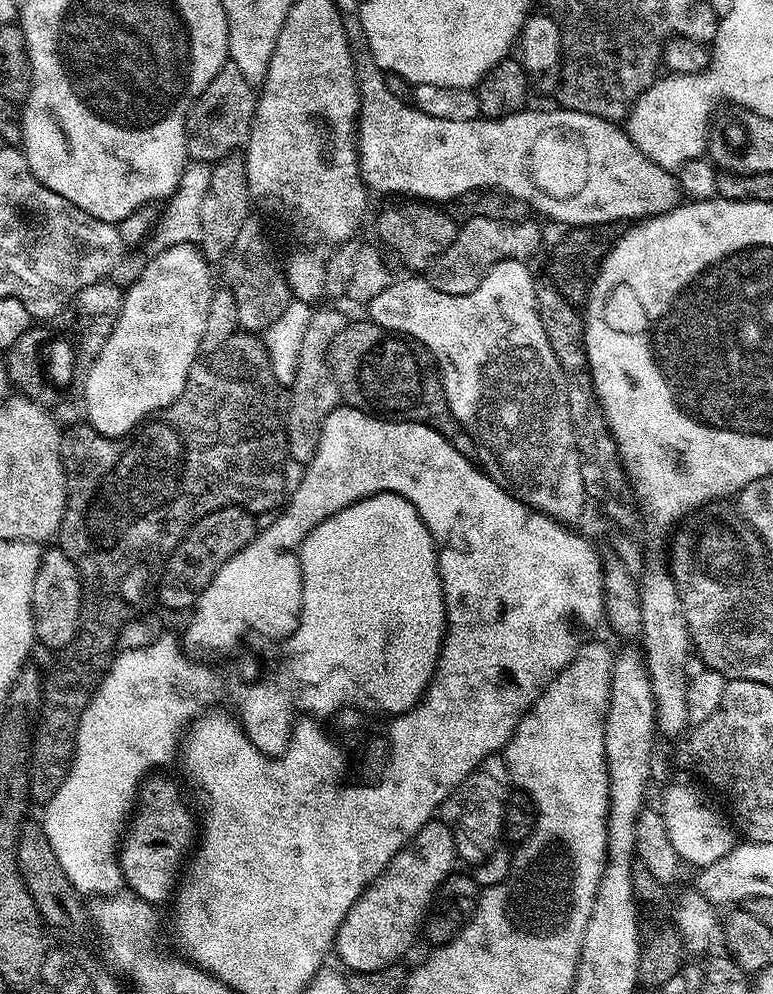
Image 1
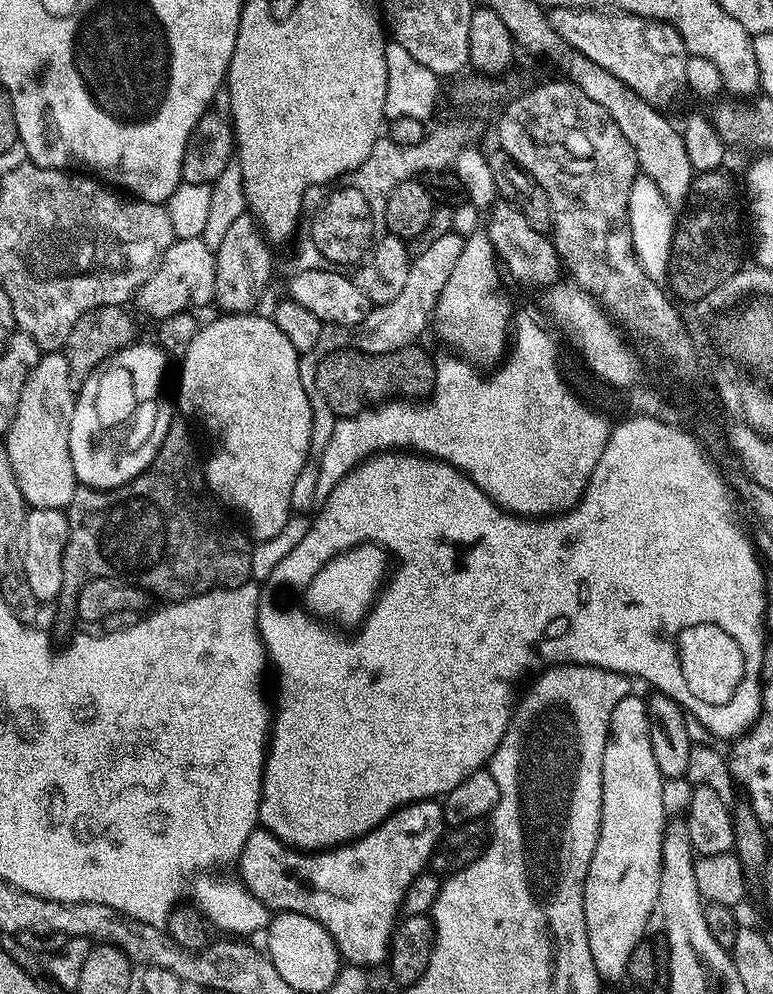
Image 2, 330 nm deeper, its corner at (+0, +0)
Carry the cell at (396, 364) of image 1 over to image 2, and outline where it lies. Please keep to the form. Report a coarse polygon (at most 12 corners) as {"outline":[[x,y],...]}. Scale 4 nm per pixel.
{"outline":[[353,346],[318,362],[316,390],[337,417],[397,398],[419,402],[436,360],[411,346]]}

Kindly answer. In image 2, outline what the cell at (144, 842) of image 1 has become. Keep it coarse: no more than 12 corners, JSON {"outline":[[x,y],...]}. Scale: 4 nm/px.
{"outline":[[439,799],[339,848],[290,850],[258,826],[238,879],[332,936],[388,959],[404,895],[446,831]]}

